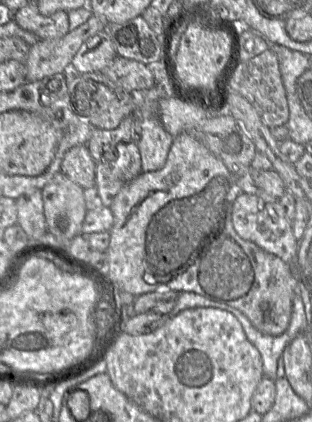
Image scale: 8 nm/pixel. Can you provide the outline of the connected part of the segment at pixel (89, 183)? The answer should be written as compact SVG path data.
M78 145L64 154L61 172L81 188L89 189L95 186L96 166L87 145Z

